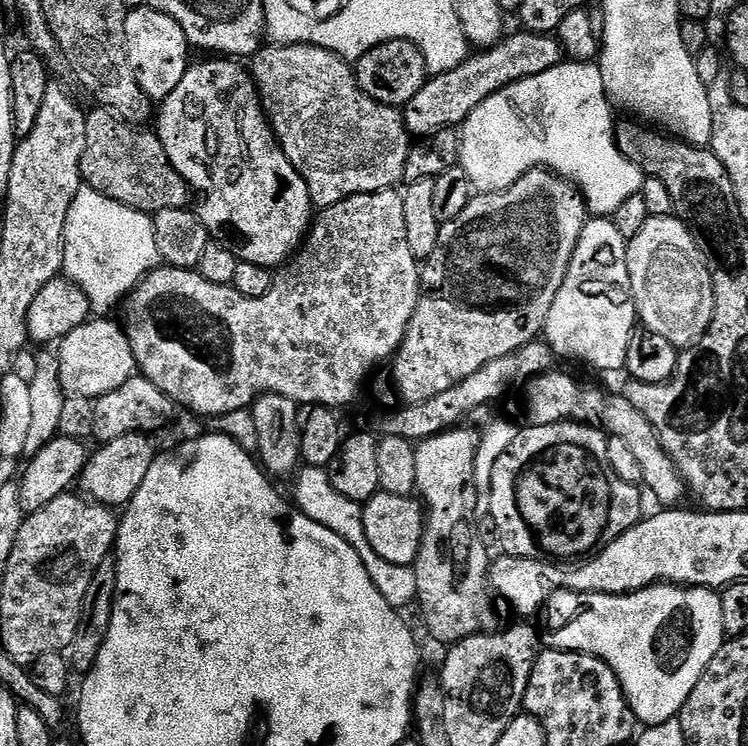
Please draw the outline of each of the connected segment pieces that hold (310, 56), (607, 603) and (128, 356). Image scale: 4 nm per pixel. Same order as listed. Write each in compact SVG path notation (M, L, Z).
M277 44L261 47L250 60L250 71L260 93L280 149L290 158L306 182L313 205L323 210L358 194L396 188L403 181L404 166L410 147L410 133L404 125L401 109L370 98L358 86L353 65L338 54L313 44Z
M661 582L651 584L649 588L643 588L637 592L627 592L626 594L618 594L617 596L597 596L592 594L587 597L587 600L588 605L565 628L560 628L553 634L551 647L558 652L581 652L582 654L593 656L602 662L606 662L606 666L610 666L610 670L614 670L614 674L620 683L620 688L624 692L624 697L628 699L630 710L635 714L637 721L641 725L651 726L661 724L667 720L677 719L682 706L690 698L694 686L698 686L698 682L702 678L706 666L710 666L714 654L718 654L718 650L726 643L726 637L722 630L722 606L720 605L719 595L710 588L690 588L678 584L665 584Z
M108 318L89 319L59 341L60 387L65 393L89 398L105 396L110 390L118 390L118 386L137 371L128 336L119 323L111 324L110 321Z

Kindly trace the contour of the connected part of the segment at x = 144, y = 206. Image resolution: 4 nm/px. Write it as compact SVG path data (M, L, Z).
M99 106L93 109L93 112L87 113L86 148L80 164L83 183L98 190L98 194L139 212L155 214L162 210L188 208L188 183L181 178L178 170L174 170L170 158L166 158L159 135L126 123L109 109Z

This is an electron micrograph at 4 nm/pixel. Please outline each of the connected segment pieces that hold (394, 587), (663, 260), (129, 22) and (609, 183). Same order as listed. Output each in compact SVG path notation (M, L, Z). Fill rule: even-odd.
M301 467L295 473L295 480L295 507L299 508L302 514L306 514L306 518L314 518L314 522L326 526L326 530L334 530L338 538L346 538L346 542L354 546L354 550L358 550L358 558L362 558L362 566L366 566L366 574L370 574L370 582L378 586L378 594L382 594L382 598L386 598L386 602L390 602L392 608L404 610L408 603L411 605L417 599L418 594L415 570L412 566L391 564L386 562L386 558L378 558L378 554L374 554L370 542L366 542L366 532L362 526L361 505L356 504L350 498L345 498L343 494L338 494L338 490L330 486L330 478L325 469Z
M675 215L654 216L646 222L646 226L642 226L642 230L638 230L638 234L634 234L632 240L627 241L626 247L628 250L628 277L632 287L632 305L636 308L639 323L647 331L654 334L662 334L662 338L666 338L671 344L687 346L693 343L708 327L708 322L712 318L712 279L704 262L704 253L700 251L696 244L696 239L692 236L692 229L687 228L681 220L676 219Z
M147 6L129 11L126 18L126 54L130 62L130 70L134 70L134 78L138 82L138 86L142 86L142 90L146 90L146 94L153 102L163 102L174 90L174 86L178 86L178 82L182 82L186 70L190 67L188 52L190 53L190 45L186 34L182 30L182 26L178 26L178 22L174 22L174 18L162 14L156 8Z
M565 62L559 64L554 70L550 70L546 74L534 74L534 78L522 78L498 90L494 94L490 94L490 96L483 100L478 106L474 106L474 110L470 110L470 114L458 128L460 138L459 165L464 168L468 183L471 187L480 192L506 190L510 186L514 186L514 182L518 182L518 178L522 178L526 173L531 172L533 168L542 168L549 172L557 173L580 189L580 195L583 196L589 213L591 213L593 217L610 218L618 210L618 206L622 206L622 202L626 202L626 198L641 195L646 179L644 173L640 171L640 168L631 164L618 150L612 115L614 115L614 109L612 105L608 103L608 96L604 93L602 74L600 73L599 67L597 67L595 63L578 64L575 62Z

